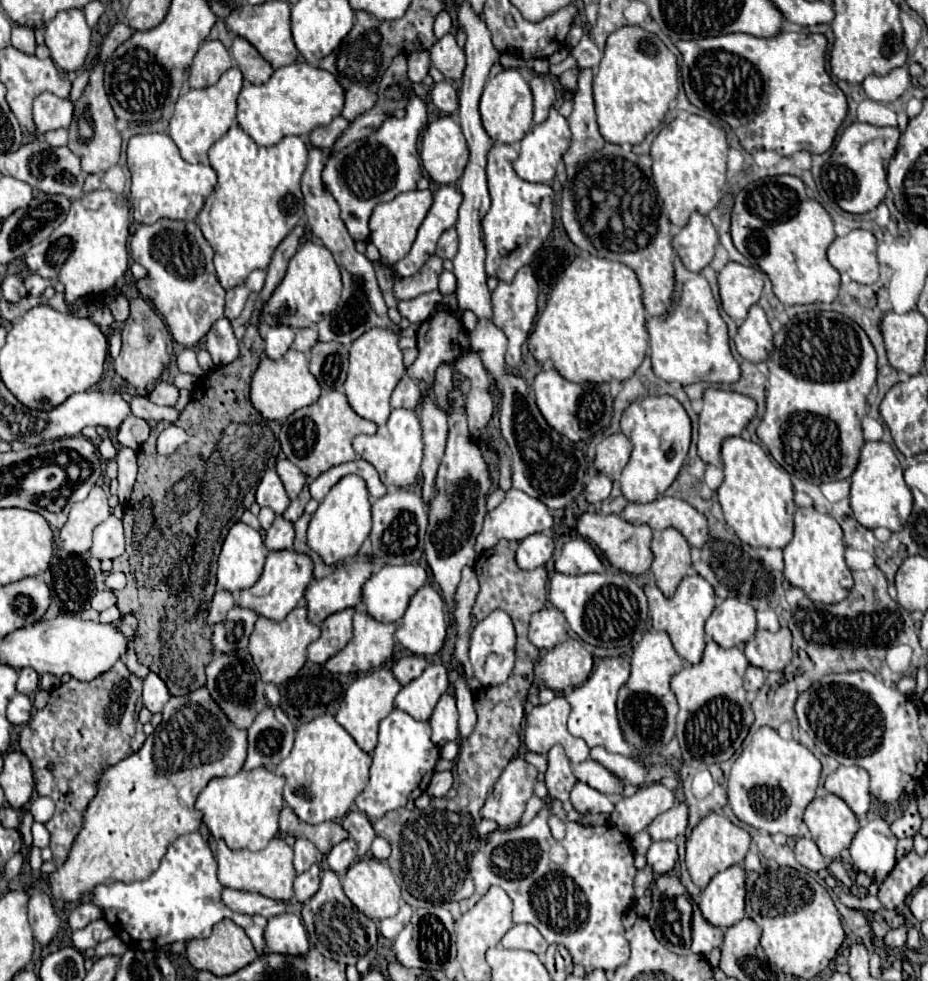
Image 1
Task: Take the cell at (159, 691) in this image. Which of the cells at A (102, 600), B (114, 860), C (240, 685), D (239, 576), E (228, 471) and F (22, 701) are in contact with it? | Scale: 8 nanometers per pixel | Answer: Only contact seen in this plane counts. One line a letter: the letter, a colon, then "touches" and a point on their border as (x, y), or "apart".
A: apart
B: touches (165, 704)
C: apart
D: apart
E: touches (163, 680)
F: apart

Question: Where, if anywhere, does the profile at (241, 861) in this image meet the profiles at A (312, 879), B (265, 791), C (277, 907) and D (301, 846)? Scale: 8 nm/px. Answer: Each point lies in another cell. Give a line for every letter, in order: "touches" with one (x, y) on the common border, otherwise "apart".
A: touches (293, 888)
B: touches (246, 847)
C: touches (259, 893)
D: touches (292, 861)

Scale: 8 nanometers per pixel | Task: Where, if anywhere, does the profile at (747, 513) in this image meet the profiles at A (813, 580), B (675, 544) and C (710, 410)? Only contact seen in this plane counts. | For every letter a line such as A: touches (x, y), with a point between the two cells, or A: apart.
A: touches (793, 525)
B: apart
C: touches (721, 448)

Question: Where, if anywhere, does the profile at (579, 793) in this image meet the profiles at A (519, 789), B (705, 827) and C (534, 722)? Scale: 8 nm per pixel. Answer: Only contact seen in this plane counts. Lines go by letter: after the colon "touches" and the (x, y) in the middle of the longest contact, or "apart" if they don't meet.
A: apart
B: apart
C: apart

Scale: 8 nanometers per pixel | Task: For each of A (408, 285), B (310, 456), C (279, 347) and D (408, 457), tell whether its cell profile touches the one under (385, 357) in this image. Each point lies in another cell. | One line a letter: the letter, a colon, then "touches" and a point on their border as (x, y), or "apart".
A: apart
B: touches (359, 414)
C: apart
D: touches (387, 419)

